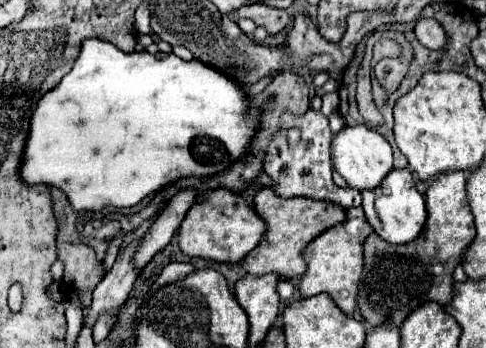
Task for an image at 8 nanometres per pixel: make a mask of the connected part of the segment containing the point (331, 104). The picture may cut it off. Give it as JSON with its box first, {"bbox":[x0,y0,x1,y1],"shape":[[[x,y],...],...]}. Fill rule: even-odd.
{"bbox":[321,92,340,117],"shape":[[[337,92],[328,93],[322,96],[322,107],[321,112],[329,117],[333,112],[335,112],[340,104],[339,95]]]}

